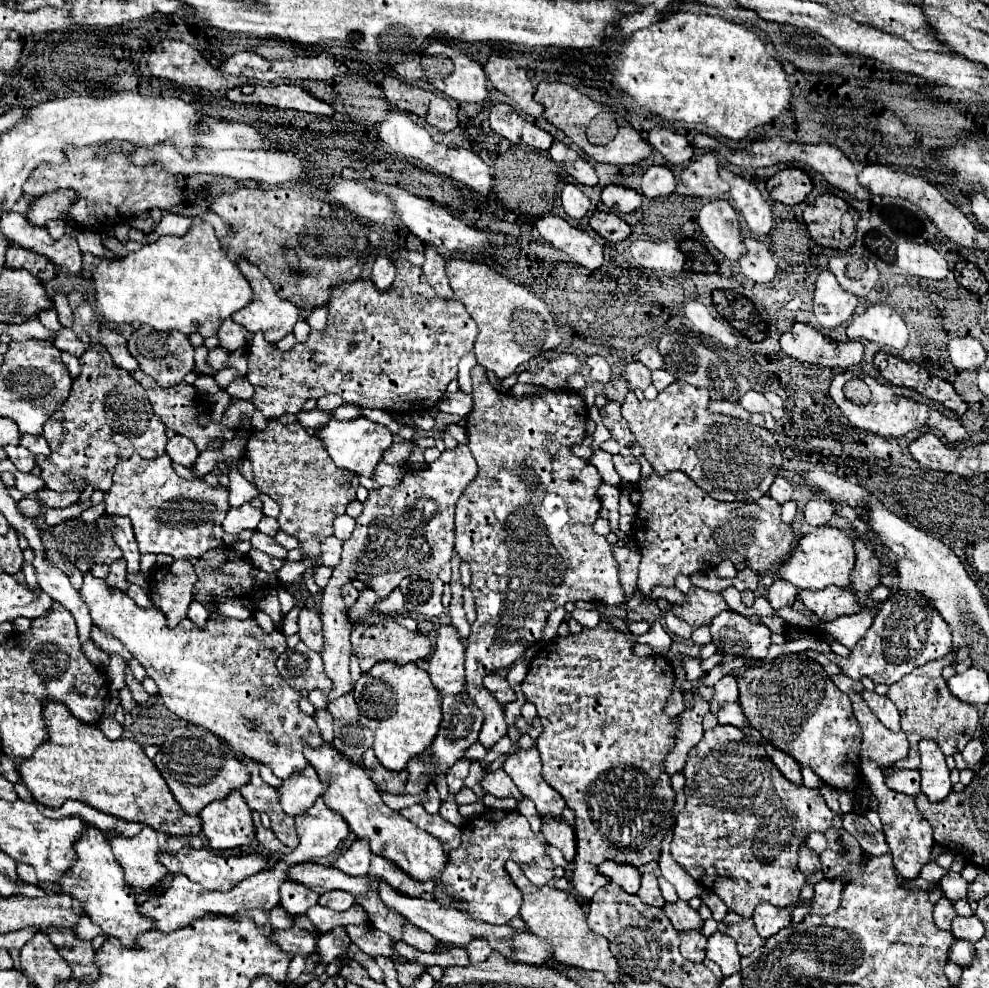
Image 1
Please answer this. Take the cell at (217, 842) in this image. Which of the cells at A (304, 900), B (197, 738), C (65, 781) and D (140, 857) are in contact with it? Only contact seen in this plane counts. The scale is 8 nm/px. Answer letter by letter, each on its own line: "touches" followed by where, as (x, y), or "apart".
A: apart
B: touches (217, 799)
C: touches (200, 823)
D: touches (205, 839)

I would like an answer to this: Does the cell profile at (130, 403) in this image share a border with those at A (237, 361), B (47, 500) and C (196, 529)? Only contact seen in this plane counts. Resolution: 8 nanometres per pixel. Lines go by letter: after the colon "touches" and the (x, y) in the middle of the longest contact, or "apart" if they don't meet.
A: apart
B: touches (60, 491)
C: touches (127, 458)

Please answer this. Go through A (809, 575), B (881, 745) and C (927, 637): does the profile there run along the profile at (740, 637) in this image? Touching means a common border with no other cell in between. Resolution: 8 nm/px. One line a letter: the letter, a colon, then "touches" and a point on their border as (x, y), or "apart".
A: apart
B: apart
C: touches (765, 656)

